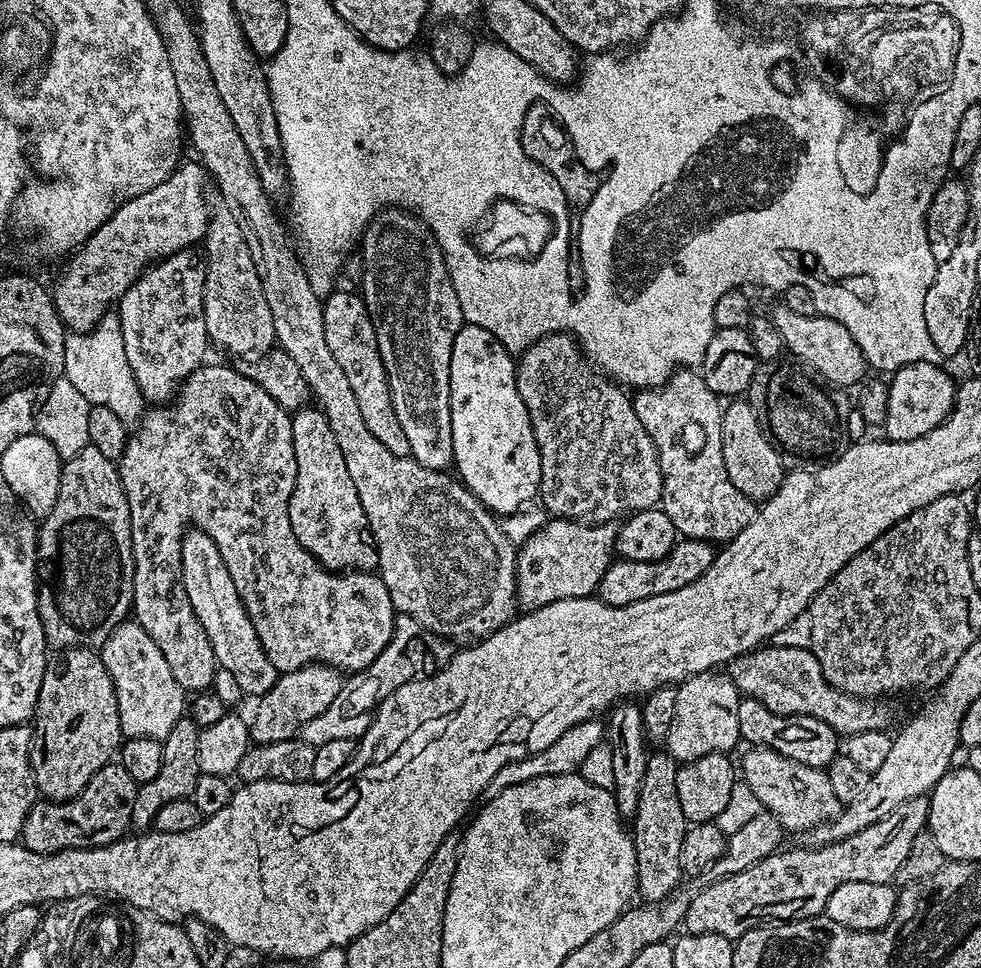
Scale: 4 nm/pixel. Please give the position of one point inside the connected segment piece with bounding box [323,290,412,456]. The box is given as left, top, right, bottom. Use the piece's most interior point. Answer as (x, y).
(350, 332)

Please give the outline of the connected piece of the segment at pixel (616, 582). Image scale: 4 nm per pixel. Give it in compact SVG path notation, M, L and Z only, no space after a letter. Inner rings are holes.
M684 538L673 546L672 553L664 560L634 562L623 558L617 559L609 566L602 578L598 589L599 599L610 606L622 606L625 608L634 602L642 602L642 598L654 598L658 594L670 594L670 590L682 590L684 586L690 586L690 582L702 578L702 574L706 574L706 570L710 570L710 566L716 560L716 553L717 549L709 541Z

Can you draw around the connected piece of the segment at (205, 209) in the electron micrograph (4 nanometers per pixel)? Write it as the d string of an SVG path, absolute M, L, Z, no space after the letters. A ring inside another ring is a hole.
M181 163L166 178L166 182L154 186L154 190L146 190L146 194L138 194L133 200L125 200L116 213L86 243L80 245L71 257L73 260L69 262L68 269L61 274L56 288L51 289L52 301L65 329L73 333L91 332L143 272L148 271L153 264L165 260L167 256L191 249L203 241L210 215L210 204L204 201L204 178L206 180L203 164Z

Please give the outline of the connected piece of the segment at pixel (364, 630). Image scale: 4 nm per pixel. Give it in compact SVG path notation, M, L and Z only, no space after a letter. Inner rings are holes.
M205 363L191 372L174 401L165 406L152 406L144 412L135 425L134 431L126 442L126 450L118 461L120 481L126 494L126 502L130 506L130 538L132 539L132 553L134 554L134 594L132 595L131 615L137 624L154 638L154 646L162 650L162 658L166 658L174 678L178 678L178 686L184 688L185 693L195 694L212 687L212 679L218 667L214 658L214 646L210 646L210 638L206 638L206 630L202 630L202 622L194 618L194 610L190 610L190 598L186 598L186 590L182 582L182 542L184 533L189 527L201 528L218 546L218 554L222 554L222 562L226 562L226 570L230 570L230 578L234 578L234 586L244 603L246 614L250 622L254 622L254 630L258 630L258 638L270 658L274 662L277 673L293 672L307 664L328 664L331 668L340 669L341 673L351 674L363 672L386 650L392 632L396 629L397 610L392 605L390 590L386 590L386 582L376 572L329 572L323 568L314 557L307 552L294 538L294 530L290 530L290 494L294 494L296 481L296 463L294 462L294 438L292 437L292 418L289 409L283 408L261 384L256 383L251 375L235 372L224 364Z

